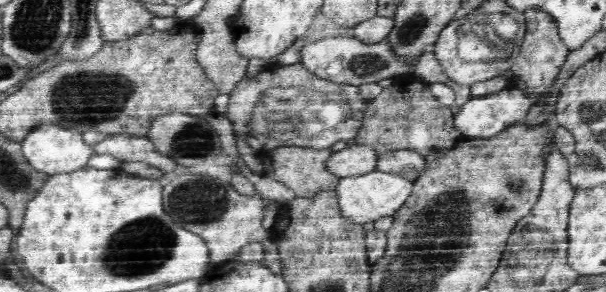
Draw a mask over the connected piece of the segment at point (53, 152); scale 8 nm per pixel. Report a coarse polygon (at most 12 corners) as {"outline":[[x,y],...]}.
{"outline":[[39,125],[24,158],[48,175],[84,168],[95,153],[83,134]]}

